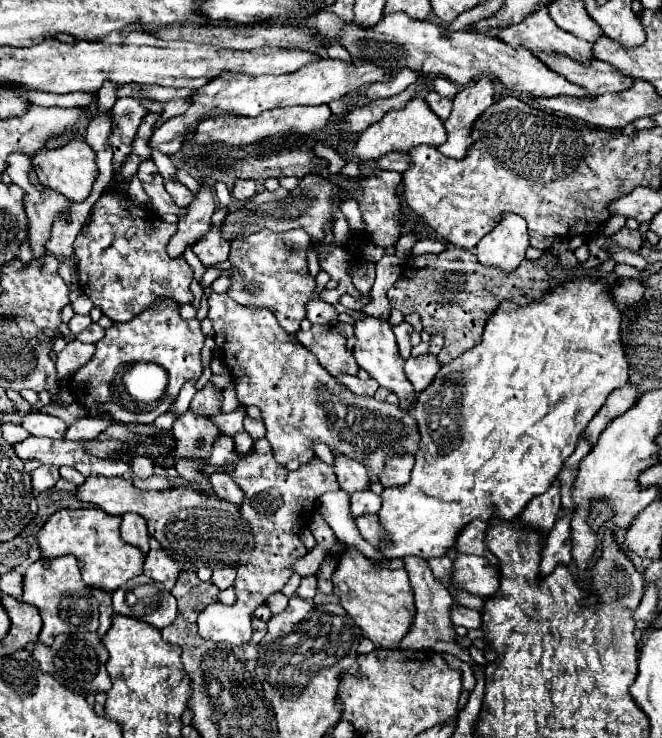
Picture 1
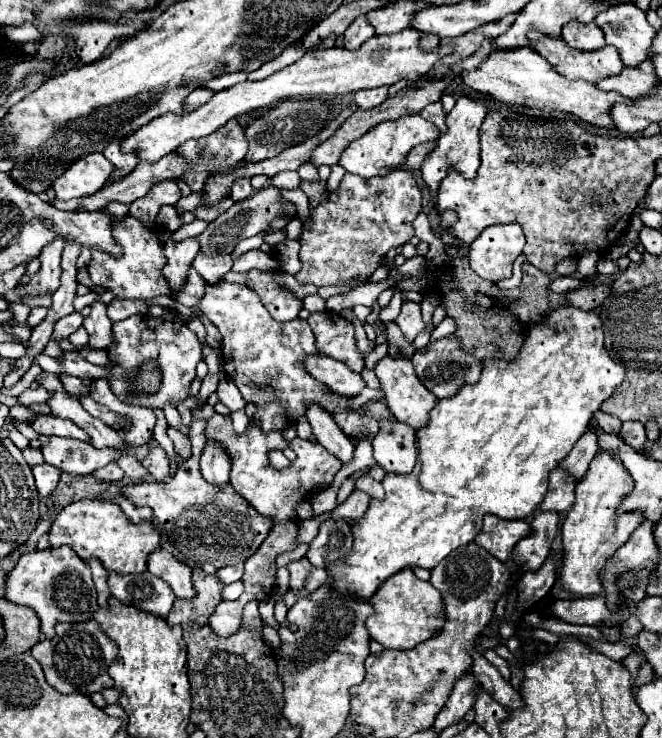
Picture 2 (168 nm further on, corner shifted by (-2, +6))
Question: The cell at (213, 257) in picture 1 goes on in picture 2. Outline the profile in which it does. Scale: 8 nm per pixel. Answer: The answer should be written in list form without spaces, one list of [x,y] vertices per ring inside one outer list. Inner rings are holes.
[[[199,253],[193,261],[193,267],[199,271],[199,275],[207,281],[207,283],[219,283],[223,281],[223,275],[231,269],[233,261],[229,253],[215,253],[215,257],[207,257],[203,253]]]

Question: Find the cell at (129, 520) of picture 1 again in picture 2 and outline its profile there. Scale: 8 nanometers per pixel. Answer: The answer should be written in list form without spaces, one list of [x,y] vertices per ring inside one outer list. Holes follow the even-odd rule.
[[[117,497],[117,503],[119,503],[119,507],[123,509],[123,513],[125,513],[125,517],[131,521],[131,523],[143,523],[143,521],[153,521],[153,513],[151,513],[151,509],[149,507],[137,507],[137,505],[133,505],[131,501],[127,501],[125,497]]]

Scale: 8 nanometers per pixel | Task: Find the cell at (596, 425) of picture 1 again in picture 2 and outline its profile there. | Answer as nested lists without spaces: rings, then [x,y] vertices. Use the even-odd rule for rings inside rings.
[[[591,425],[587,433],[575,443],[571,453],[561,461],[561,467],[567,469],[571,475],[575,475],[575,479],[579,481],[587,471],[589,463],[593,461],[593,457],[597,455],[597,451],[599,451],[599,425]]]

